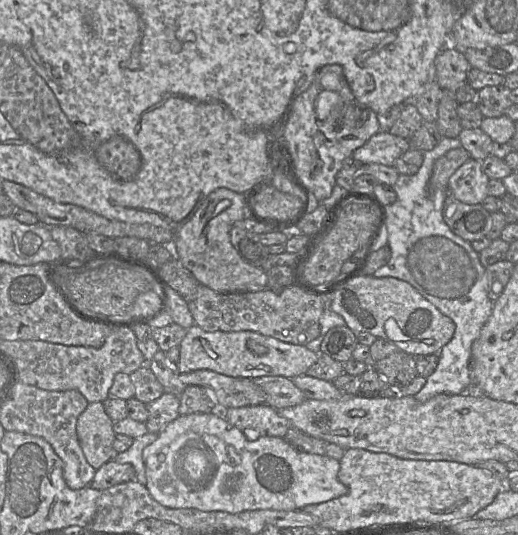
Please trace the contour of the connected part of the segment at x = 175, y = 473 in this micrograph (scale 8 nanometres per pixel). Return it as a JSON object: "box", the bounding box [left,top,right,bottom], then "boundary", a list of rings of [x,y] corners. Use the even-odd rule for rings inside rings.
{"box":[142,412,348,514],"boundary":[[[212,412],[179,415],[158,433],[152,444],[143,449],[142,459],[146,472],[146,488],[158,503],[167,508],[194,508],[231,514],[265,509],[293,511],[348,493],[348,488],[338,479],[338,460],[300,451],[280,437],[261,436],[257,440],[249,441],[243,431],[229,424],[220,414]],[[190,444],[197,445],[196,448],[207,455],[207,468],[199,481],[191,480],[182,468],[182,455]]]}

